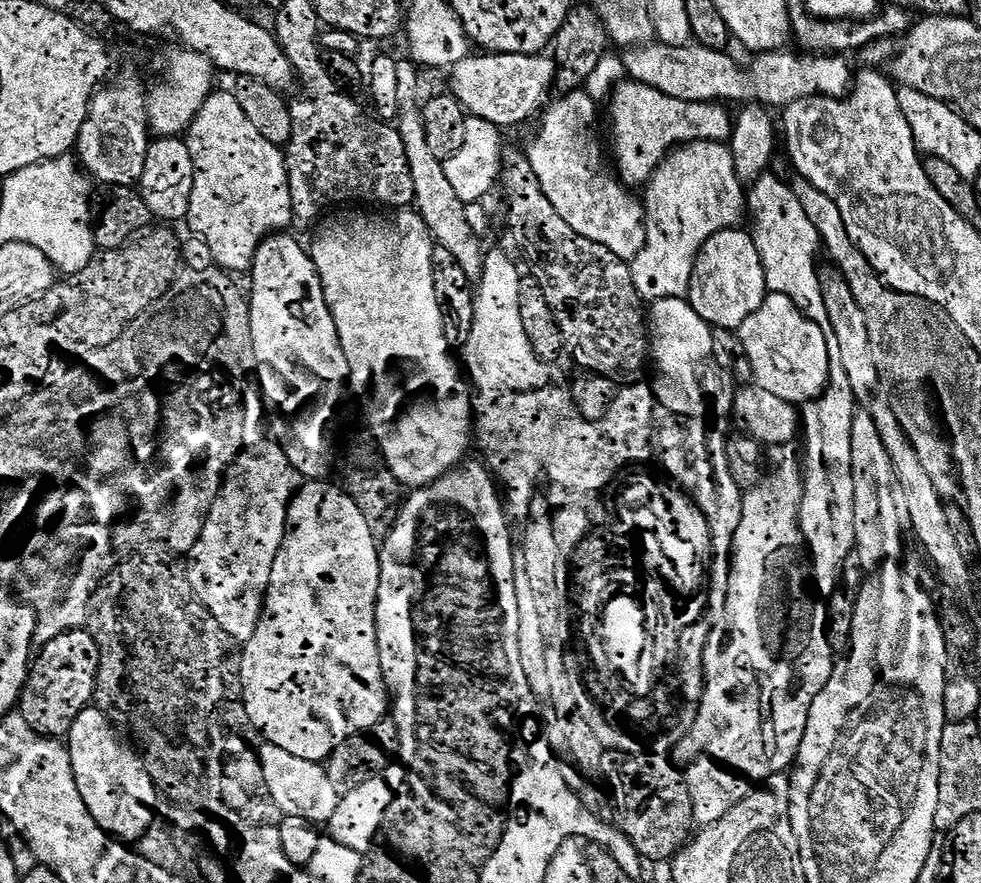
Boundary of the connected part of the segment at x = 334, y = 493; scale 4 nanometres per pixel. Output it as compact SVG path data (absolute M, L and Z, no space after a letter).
M309 480L297 491L288 503L288 517L284 527L284 541L278 550L278 558L274 558L274 570L270 570L270 586L264 596L264 609L258 622L258 630L254 630L254 638L243 645L240 658L240 677L244 687L244 705L250 718L252 728L264 735L267 743L278 746L278 750L287 750L290 754L298 754L298 758L327 761L328 755L342 742L351 736L367 733L383 716L390 712L390 693L384 681L382 662L378 654L378 630L376 629L376 603L378 602L378 586L380 585L380 548L378 537L370 534L370 526L366 526L366 518L362 518L362 510L348 497L343 487L328 484L324 480Z

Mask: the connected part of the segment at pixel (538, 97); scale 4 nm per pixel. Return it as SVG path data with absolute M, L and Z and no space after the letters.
M469 54L451 68L450 76L451 95L455 96L465 113L507 130L511 124L520 124L530 119L540 107L545 107L544 99L554 88L556 66L548 54Z

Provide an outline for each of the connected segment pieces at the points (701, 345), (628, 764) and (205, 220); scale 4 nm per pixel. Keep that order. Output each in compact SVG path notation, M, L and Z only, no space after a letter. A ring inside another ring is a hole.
M662 298L661 300L651 301L651 304L650 304L650 356L651 356L651 359L654 361L654 368L655 368L655 364L656 364L656 382L654 381L654 391L656 393L656 401L659 402L659 404L661 404L662 406L666 406L666 410L670 410L676 416L679 416L681 418L708 418L708 417L704 417L704 416L716 415L716 416L731 417L733 415L734 405L736 402L736 393L738 391L738 384L737 384L737 381L732 379L732 375L730 373L728 373L728 371L726 371L724 369L724 367L718 362L718 358L714 358L714 338L712 337L713 331L714 331L714 329L711 324L708 324L702 318L698 318L698 314L694 310L694 306L692 304L688 303L687 299L684 299L684 298Z
M648 750L605 751L602 770L611 799L612 796L616 799L615 819L620 831L634 842L638 854L645 861L671 861L694 832L692 799L683 771L667 755L655 755Z
M213 91L206 98L202 110L194 118L186 133L186 143L190 158L194 158L194 190L190 194L190 210L186 225L208 247L212 255L211 263L229 273L251 273L252 263L260 245L273 234L285 231L288 223L293 223L292 194L288 185L288 161L285 153L277 145L266 142L250 118L238 106L235 91Z

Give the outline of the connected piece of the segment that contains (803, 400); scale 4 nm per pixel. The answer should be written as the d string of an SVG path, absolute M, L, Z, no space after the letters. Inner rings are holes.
M769 292L767 298L742 322L738 330L742 346L746 346L746 354L750 358L750 366L754 366L752 380L755 387L767 390L768 393L782 398L782 402L790 402L797 406L808 406L824 395L825 388L832 375L833 356L828 352L826 334L809 316L805 316L803 310L792 301L789 294Z

